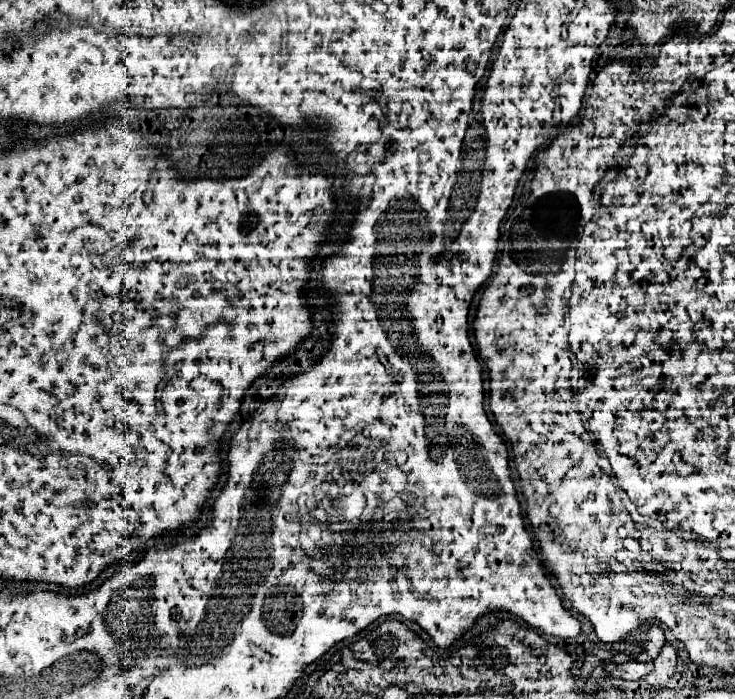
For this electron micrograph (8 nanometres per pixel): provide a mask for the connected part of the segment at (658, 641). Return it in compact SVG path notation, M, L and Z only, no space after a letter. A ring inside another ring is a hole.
M650 625L648 631L646 631L646 639L642 643L644 651L638 653L638 655L634 655L634 659L638 659L638 661L652 661L652 659L656 659L658 651L662 649L664 643L666 643L664 631L660 627L656 627L656 625Z

